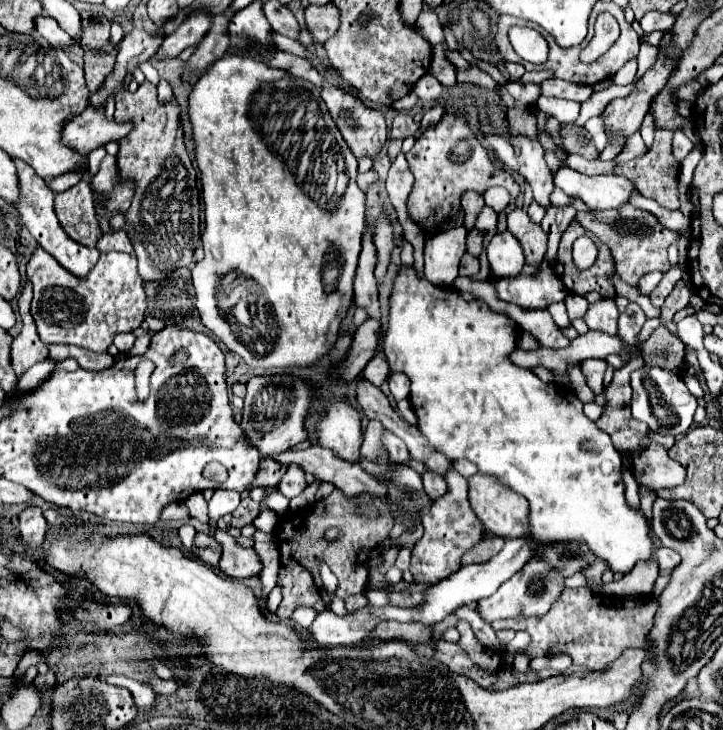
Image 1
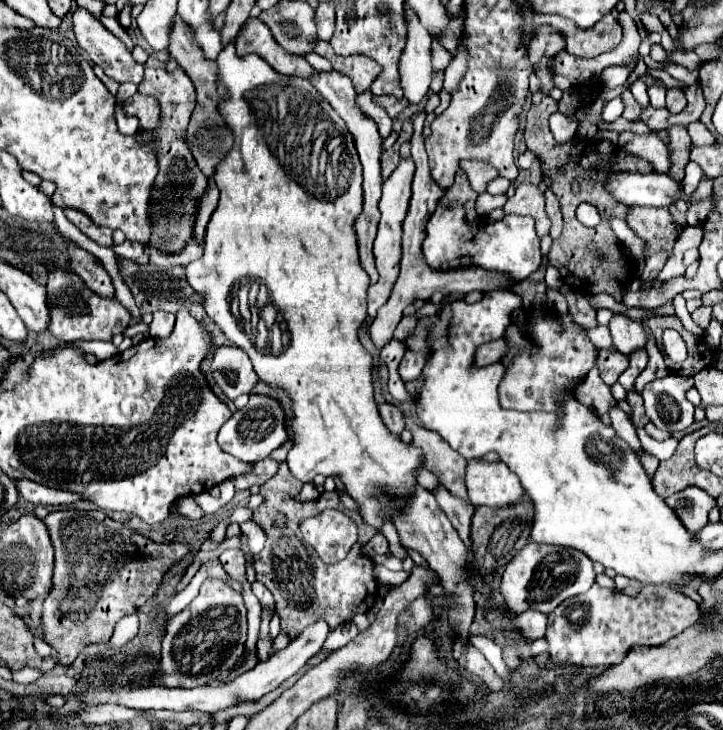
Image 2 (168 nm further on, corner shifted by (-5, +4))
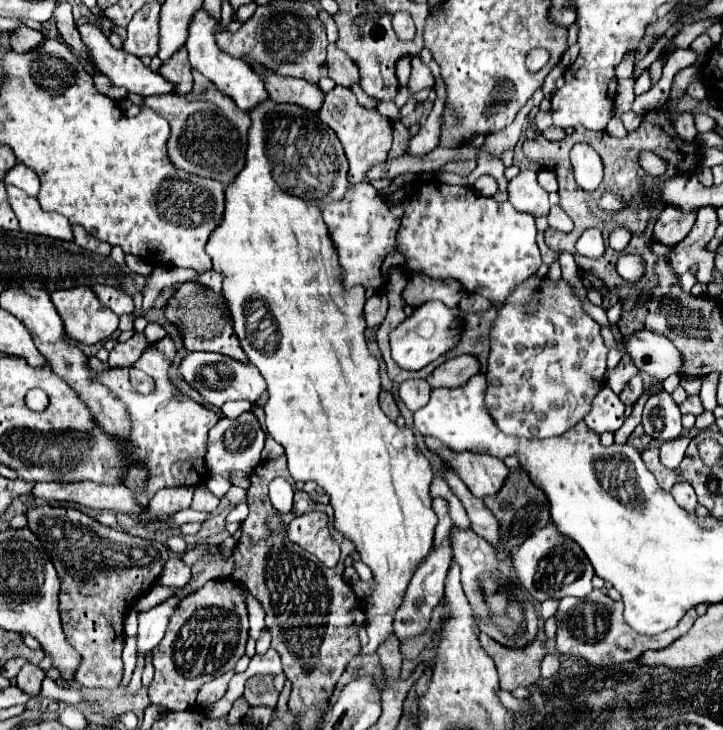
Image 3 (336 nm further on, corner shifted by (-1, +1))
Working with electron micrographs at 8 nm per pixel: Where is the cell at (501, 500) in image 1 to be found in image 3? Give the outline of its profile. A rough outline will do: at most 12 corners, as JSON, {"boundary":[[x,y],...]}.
{"boundary":[[426,438],[476,498],[496,496],[510,470],[490,454]]}

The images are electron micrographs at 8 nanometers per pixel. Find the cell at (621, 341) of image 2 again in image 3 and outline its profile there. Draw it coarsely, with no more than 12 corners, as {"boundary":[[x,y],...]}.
{"boundary":[[638,330],[624,350],[654,380],[676,374],[682,356],[666,336]]}

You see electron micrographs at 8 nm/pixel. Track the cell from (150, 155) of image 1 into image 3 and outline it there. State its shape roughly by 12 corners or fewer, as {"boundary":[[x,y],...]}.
{"boundary":[[180,48],[158,74],[174,84],[174,94],[190,94],[186,48]]}

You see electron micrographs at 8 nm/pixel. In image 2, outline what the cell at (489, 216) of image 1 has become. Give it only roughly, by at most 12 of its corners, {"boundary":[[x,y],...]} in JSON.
{"boundary":[[482,193],[476,199],[476,213],[488,215],[492,209],[504,207],[502,195]]}

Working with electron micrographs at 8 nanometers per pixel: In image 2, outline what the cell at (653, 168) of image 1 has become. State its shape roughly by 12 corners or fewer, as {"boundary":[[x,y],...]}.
{"boundary":[[670,127],[668,149],[672,169],[680,181],[688,163],[692,141],[686,127]]}

